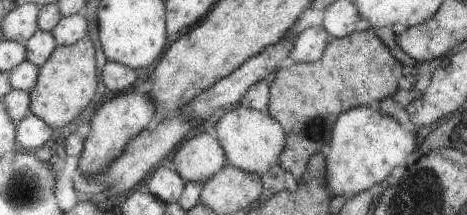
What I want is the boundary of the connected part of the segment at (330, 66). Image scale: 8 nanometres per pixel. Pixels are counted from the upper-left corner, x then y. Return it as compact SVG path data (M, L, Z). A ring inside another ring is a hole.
M369 28L361 32L352 32L345 38L332 38L317 60L295 62L288 68L277 70L269 86L266 106L267 114L273 120L277 120L285 135L285 146L276 163L283 170L290 172L296 181L299 180L309 157L319 153L319 150L328 144L333 122L342 112L356 106L374 106L380 100L391 96L397 89L397 80L406 73L406 69L393 55L394 52L391 52Z

